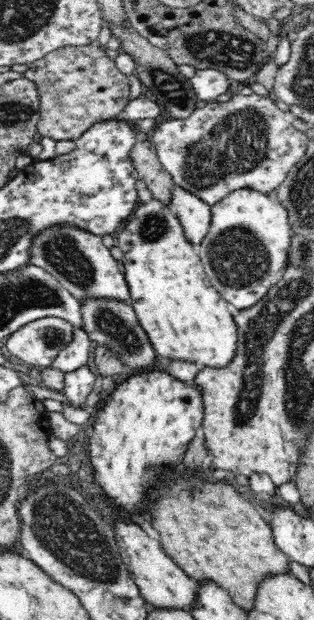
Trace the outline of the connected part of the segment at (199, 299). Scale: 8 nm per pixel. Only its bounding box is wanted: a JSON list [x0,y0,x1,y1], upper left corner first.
[113,198,238,368]

